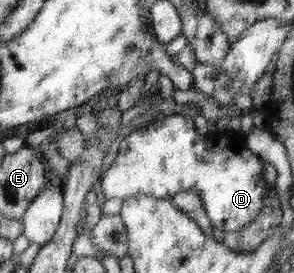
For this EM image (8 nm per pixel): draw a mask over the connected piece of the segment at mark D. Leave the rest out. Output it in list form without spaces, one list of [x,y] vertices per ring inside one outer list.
[[[170,114],[155,119],[146,128],[138,128],[120,143],[114,162],[100,181],[106,198],[122,201],[147,196],[171,200],[180,192],[195,192],[214,227],[236,231],[250,224],[270,195],[270,185],[262,179],[262,161],[244,143],[241,131],[230,129],[200,135],[193,119]]]

